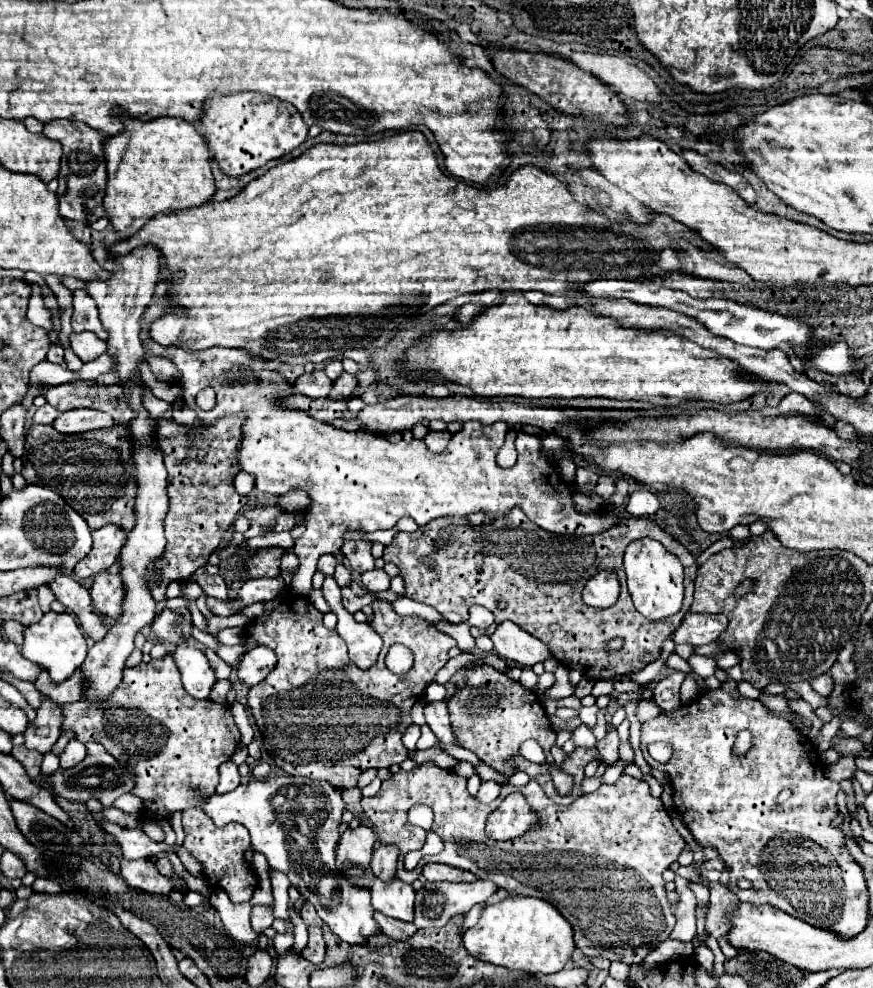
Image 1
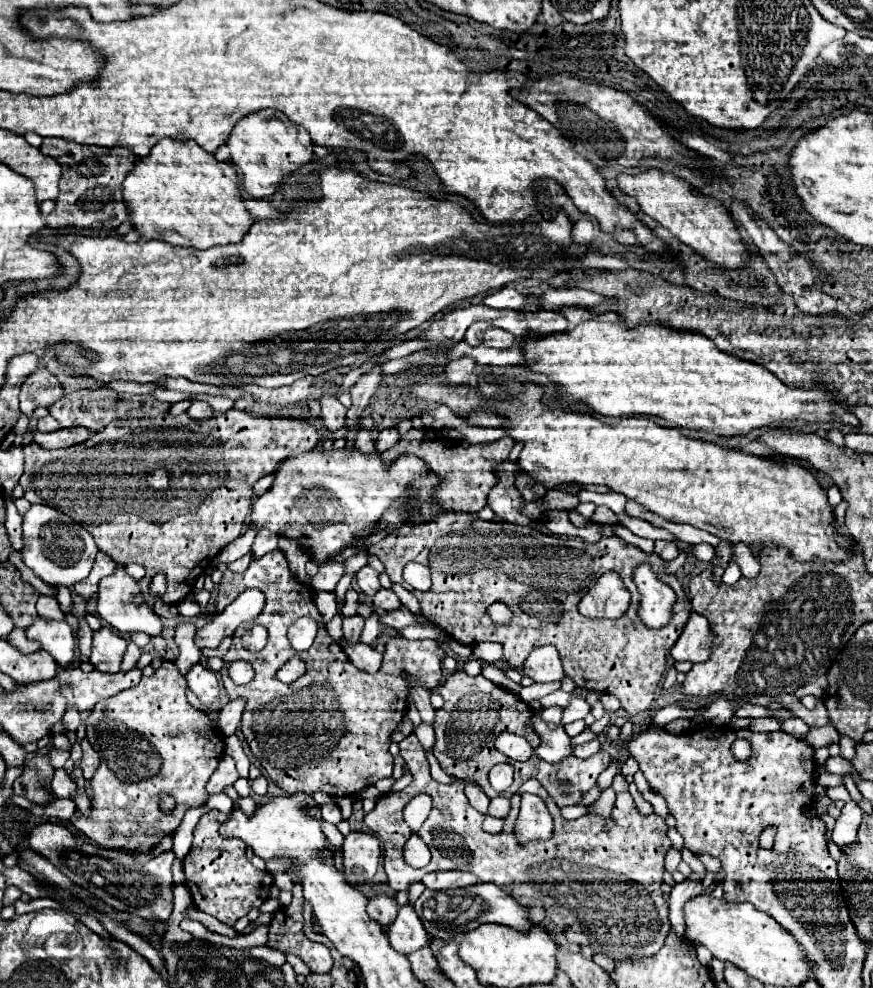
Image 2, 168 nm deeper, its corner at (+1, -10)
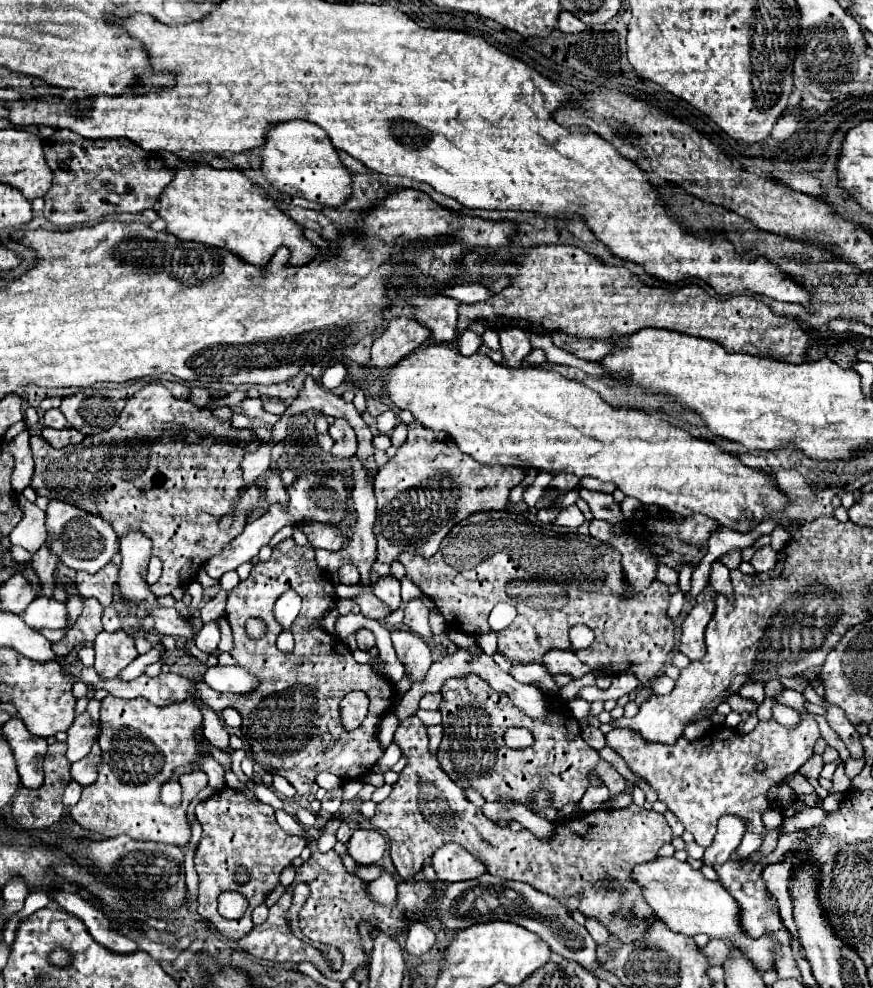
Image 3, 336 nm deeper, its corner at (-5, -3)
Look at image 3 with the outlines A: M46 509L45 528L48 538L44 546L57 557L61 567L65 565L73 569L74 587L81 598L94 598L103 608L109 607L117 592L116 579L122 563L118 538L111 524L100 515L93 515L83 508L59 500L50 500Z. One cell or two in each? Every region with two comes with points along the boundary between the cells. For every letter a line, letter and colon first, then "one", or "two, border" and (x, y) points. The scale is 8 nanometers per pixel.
A: two, border (117, 552), (95, 572), (78, 570), (74, 574)

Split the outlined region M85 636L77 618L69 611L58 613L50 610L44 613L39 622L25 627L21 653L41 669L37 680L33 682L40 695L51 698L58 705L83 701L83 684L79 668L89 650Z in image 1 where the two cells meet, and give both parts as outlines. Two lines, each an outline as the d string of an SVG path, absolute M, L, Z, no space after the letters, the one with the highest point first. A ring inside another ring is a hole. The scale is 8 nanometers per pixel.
M50 610L45 612L39 622L25 627L24 642L21 649L22 656L38 664L40 669L46 670L50 675L50 679L56 684L63 684L74 675L86 659L87 651L85 633L81 630L81 626L77 618L69 611L58 613Z
M41 669L40 675L34 682L40 695L51 698L58 705L83 701L83 684L81 684L81 672L78 669L74 675L65 680L63 684L56 684L50 679L46 670Z

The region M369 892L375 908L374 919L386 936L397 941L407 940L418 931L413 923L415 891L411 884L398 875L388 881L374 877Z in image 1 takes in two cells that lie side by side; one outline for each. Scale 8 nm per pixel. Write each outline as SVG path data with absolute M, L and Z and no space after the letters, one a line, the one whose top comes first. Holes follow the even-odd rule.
M394 875L388 881L374 877L369 892L375 911L403 922L413 923L415 891L411 884L404 882L398 875Z
M374 911L373 916L377 921L379 929L384 931L384 934L393 940L407 940L409 936L412 936L418 931L414 923L397 920L397 918L385 916L378 911Z

